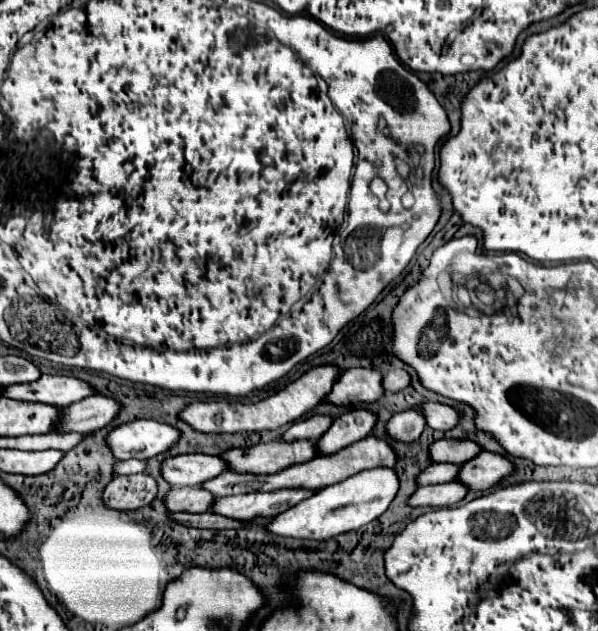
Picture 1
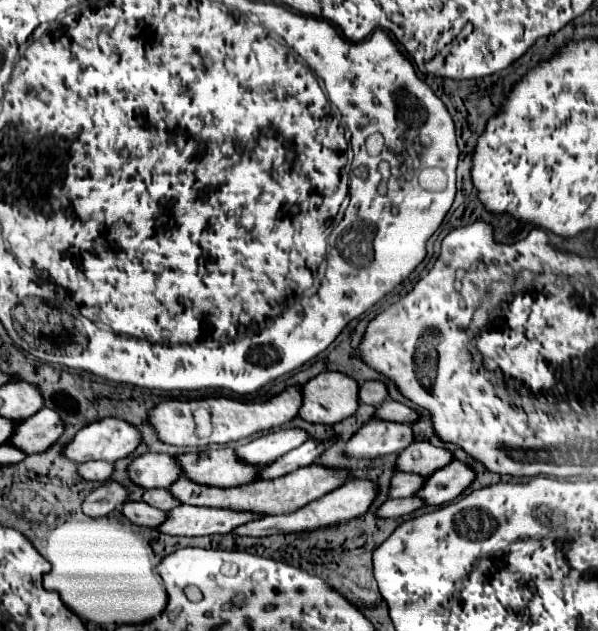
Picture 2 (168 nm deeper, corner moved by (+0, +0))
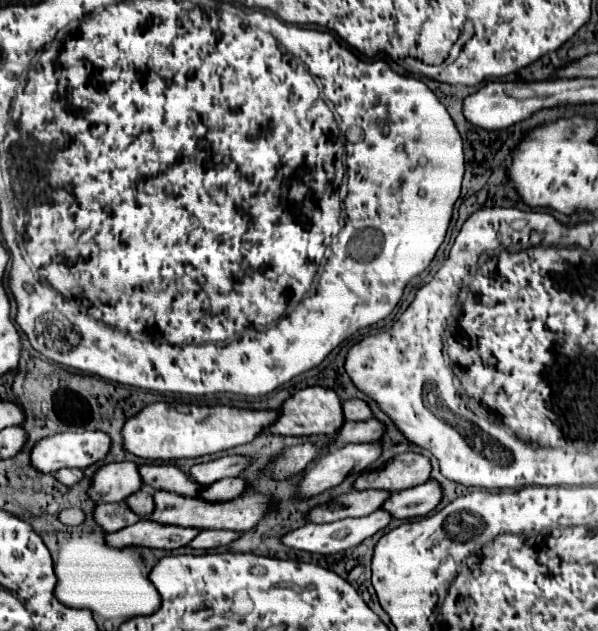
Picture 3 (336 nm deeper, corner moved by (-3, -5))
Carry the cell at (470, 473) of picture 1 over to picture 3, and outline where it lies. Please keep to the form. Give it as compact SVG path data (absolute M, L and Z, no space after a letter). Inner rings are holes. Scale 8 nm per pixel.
M428 480L416 488L394 492L380 510L388 512L392 518L414 518L414 516L426 516L430 510L436 508L436 504L442 498L440 484L436 480Z

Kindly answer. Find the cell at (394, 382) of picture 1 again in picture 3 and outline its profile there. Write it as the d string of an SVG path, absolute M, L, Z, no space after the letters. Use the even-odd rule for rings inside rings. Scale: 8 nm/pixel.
M346 400L342 404L342 412L344 412L344 418L352 420L352 422L360 422L360 420L372 418L372 412L370 412L368 404L362 402L362 400Z

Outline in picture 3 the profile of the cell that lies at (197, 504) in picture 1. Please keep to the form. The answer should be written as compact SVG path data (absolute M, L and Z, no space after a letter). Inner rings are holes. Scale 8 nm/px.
M140 488L140 492L134 492L126 498L126 504L134 514L146 516L148 512L152 512L152 490Z

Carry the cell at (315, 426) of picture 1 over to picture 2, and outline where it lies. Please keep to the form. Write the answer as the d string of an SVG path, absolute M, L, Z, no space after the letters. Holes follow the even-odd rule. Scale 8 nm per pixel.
M293 427L293 429L279 429L275 433L263 435L255 441L249 441L245 445L237 443L235 451L239 457L245 457L247 463L273 463L279 457L287 455L289 451L297 449L301 443L305 443L309 439L309 433L305 429Z

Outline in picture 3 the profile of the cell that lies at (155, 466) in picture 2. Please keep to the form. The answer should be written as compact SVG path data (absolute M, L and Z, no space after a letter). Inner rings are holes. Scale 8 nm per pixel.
M118 462L100 466L86 490L88 498L94 502L120 502L126 500L140 486L140 478L136 478L134 462Z

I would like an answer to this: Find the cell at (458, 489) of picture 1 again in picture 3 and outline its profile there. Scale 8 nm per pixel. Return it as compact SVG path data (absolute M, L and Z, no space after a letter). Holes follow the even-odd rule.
M376 510L368 516L362 516L362 518L344 518L344 520L336 520L336 522L330 522L330 524L304 524L288 534L284 534L280 538L280 542L288 548L294 548L294 550L304 550L304 552L316 552L316 554L336 554L336 552L344 552L348 548L354 548L358 546L362 540L370 538L372 534L376 534L378 530L386 528L390 524L390 516L388 512L382 512L382 510Z

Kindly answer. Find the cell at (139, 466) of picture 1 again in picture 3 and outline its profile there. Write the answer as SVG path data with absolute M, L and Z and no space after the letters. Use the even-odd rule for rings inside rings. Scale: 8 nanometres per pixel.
M60 468L56 472L52 472L52 476L62 482L64 486L72 486L82 478L82 470L80 468Z

